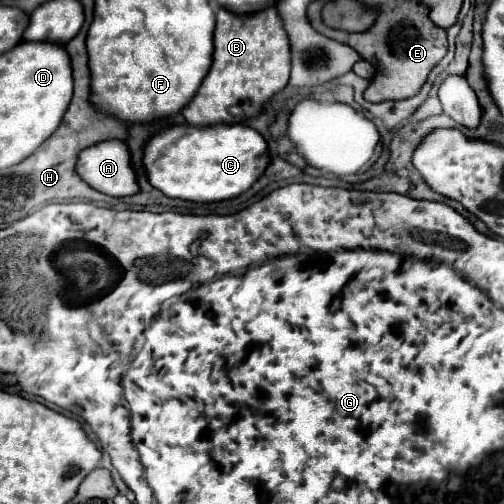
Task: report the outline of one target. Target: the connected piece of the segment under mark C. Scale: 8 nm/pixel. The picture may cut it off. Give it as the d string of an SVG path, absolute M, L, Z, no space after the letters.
M178 125L164 129L144 147L144 167L152 187L166 197L194 203L216 203L246 193L270 165L264 137L248 125L216 125L214 129L192 129Z

